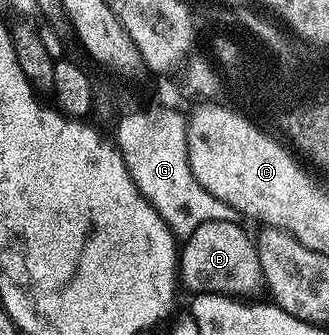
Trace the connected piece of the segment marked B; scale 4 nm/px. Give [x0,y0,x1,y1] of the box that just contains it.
[178,222,264,296]

